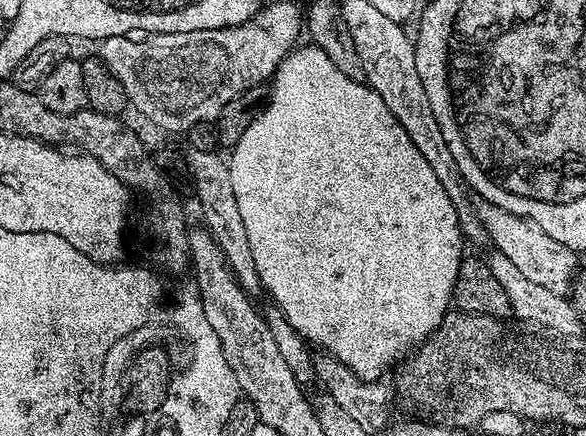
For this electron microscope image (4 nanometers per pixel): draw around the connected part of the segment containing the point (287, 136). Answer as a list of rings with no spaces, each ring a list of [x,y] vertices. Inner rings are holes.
[[[296,47],[279,64],[269,84],[271,101],[267,109],[245,124],[241,138],[230,149],[233,193],[237,207],[241,210],[245,234],[249,236],[263,291],[268,297],[271,295],[270,303],[280,308],[297,334],[303,332],[303,336],[317,339],[319,344],[332,348],[340,355],[341,362],[355,368],[356,376],[375,376],[375,372],[385,370],[387,363],[394,362],[395,356],[414,352],[434,334],[437,326],[441,326],[443,317],[453,304],[459,265],[465,259],[465,239],[459,228],[457,210],[450,202],[449,195],[445,194],[437,174],[433,174],[433,166],[429,166],[429,162],[425,162],[425,154],[413,146],[413,138],[409,138],[409,134],[405,134],[405,126],[393,118],[393,110],[381,102],[381,94],[373,91],[370,84],[363,80],[354,80],[349,78],[349,74],[341,74],[325,50],[306,47]]]

